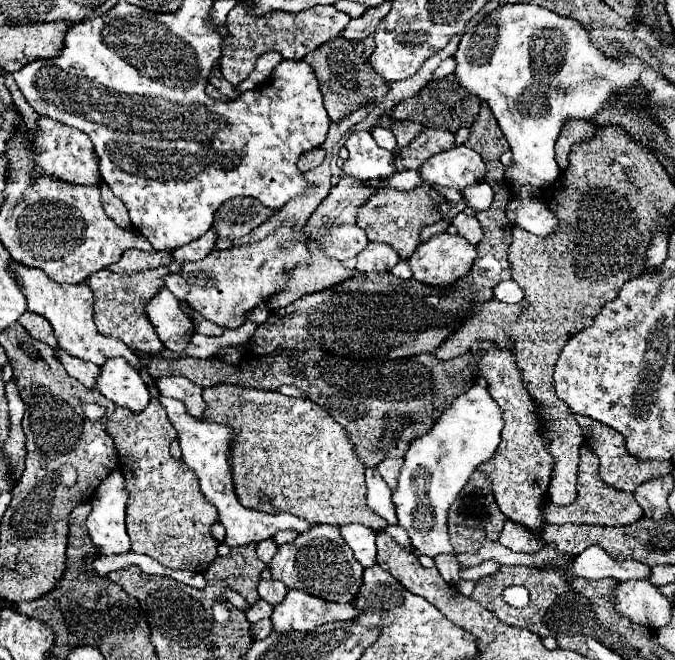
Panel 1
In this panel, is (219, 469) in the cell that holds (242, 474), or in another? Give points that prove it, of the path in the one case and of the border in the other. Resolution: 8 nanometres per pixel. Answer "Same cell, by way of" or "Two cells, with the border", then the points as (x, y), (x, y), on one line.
Two cells, with the border (232, 432), (232, 439), (229, 445), (229, 463), (231, 464), (231, 475), (233, 476), (235, 493), (243, 507), (258, 511)

